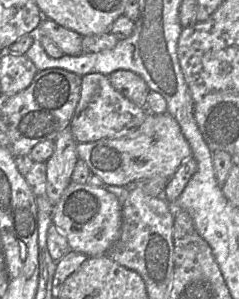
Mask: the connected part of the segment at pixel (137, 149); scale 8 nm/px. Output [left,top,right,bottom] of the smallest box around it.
[77,112,192,186]

